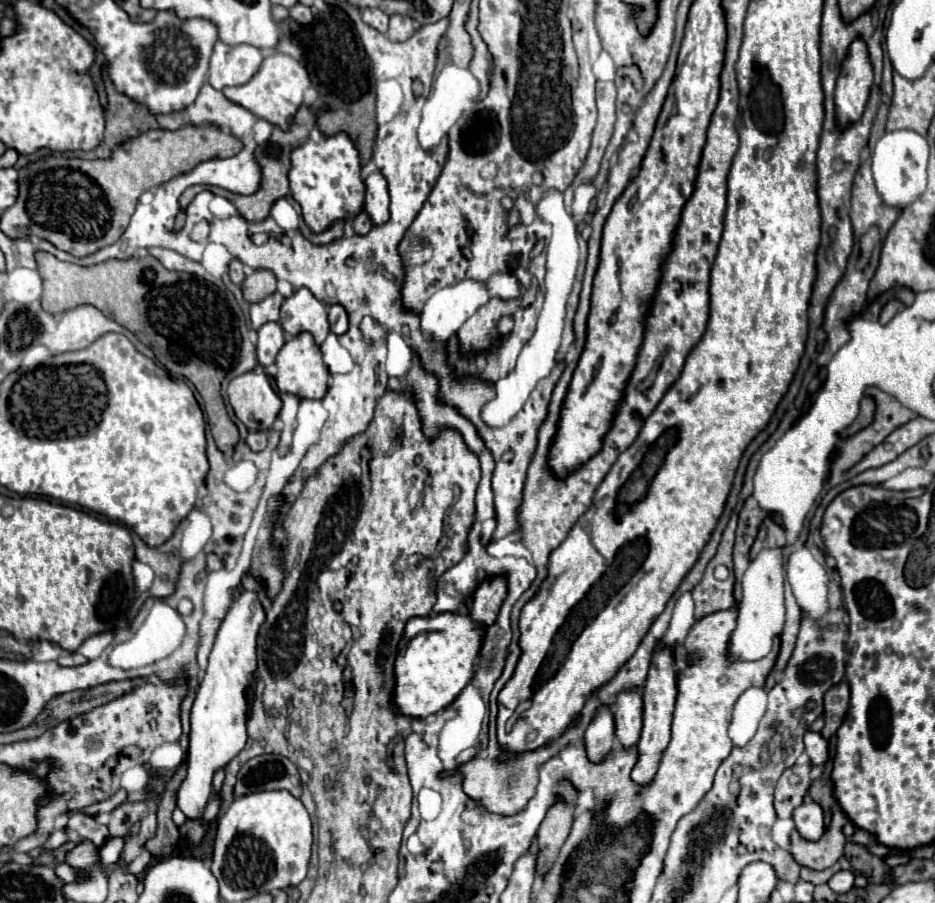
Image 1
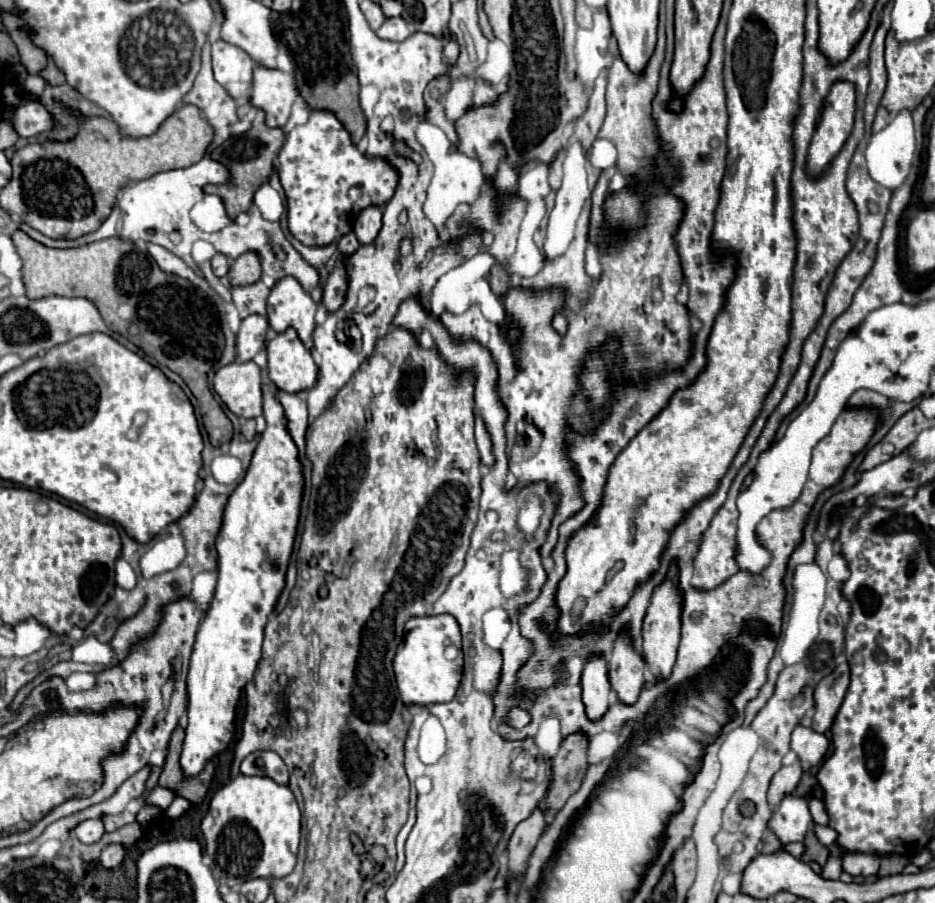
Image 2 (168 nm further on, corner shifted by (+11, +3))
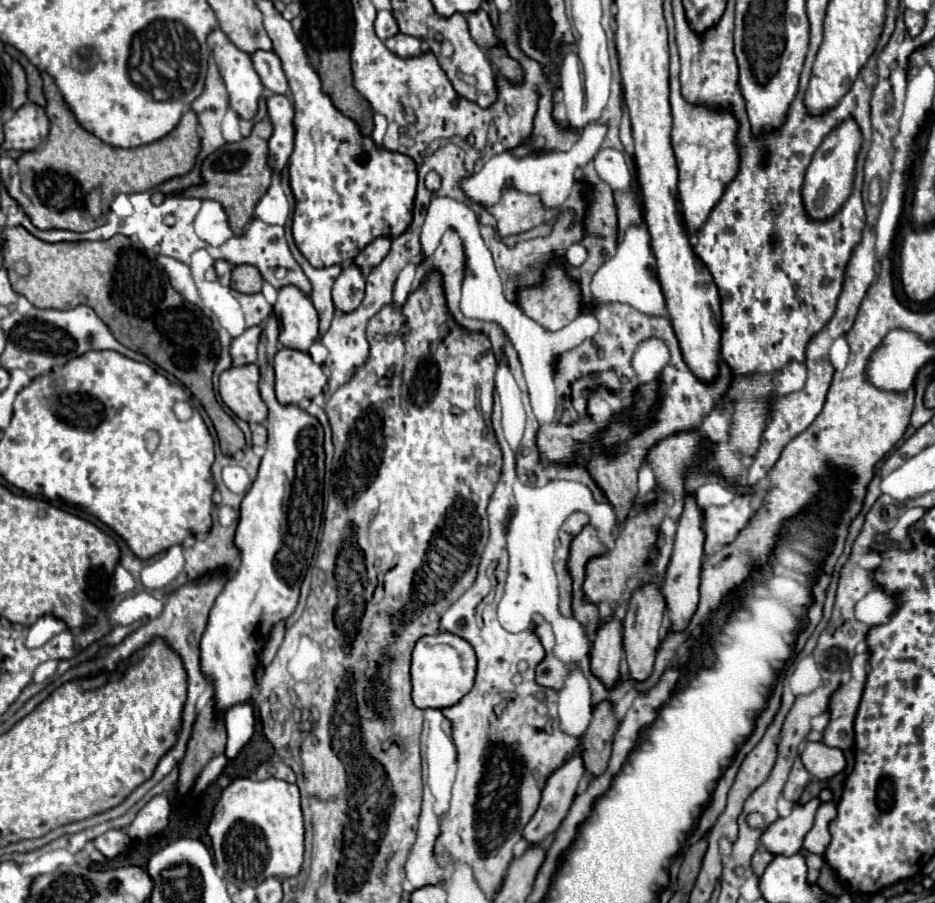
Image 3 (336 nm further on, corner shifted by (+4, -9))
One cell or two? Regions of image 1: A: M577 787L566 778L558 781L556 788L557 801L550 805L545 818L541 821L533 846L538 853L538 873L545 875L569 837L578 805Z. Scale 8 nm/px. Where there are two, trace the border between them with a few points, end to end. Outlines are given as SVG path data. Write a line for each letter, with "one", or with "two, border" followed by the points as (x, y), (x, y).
A: one

